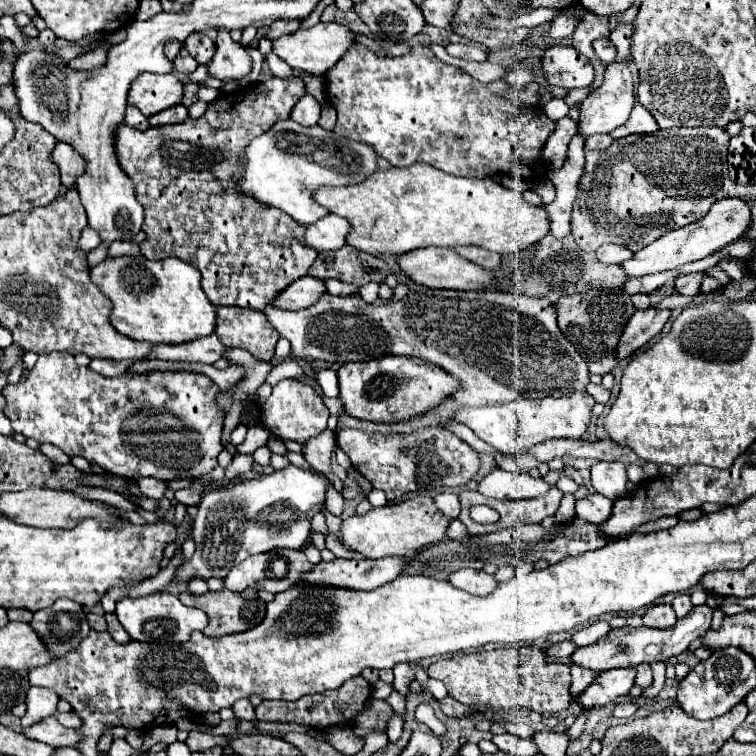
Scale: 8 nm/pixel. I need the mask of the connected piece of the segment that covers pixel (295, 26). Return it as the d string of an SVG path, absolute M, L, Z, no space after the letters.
M282 19L282 21L276 21L270 25L270 31L268 31L268 37L270 39L278 39L278 35L290 35L294 31L298 31L302 27L302 21L300 19Z

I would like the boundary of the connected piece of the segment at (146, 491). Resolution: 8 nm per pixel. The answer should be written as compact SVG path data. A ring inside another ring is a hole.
M140 477L140 479L136 481L136 485L138 485L138 489L140 489L140 493L142 493L144 497L152 497L152 499L162 499L162 495L164 495L164 491L166 491L164 481L150 479L150 477Z

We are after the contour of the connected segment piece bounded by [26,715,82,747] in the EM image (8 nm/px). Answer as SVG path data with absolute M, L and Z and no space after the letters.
M54 715L46 717L40 723L36 723L34 727L30 727L26 731L26 735L30 739L46 741L48 745L54 745L54 747L74 747L82 739L80 729L66 729L64 725L58 723L58 719Z

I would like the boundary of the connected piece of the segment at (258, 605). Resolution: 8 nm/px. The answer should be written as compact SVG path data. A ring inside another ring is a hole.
M220 589L220 591L208 591L204 595L192 595L190 591L182 591L178 597L180 597L180 601L184 605L204 609L204 613L208 615L208 627L202 633L206 637L222 637L222 635L248 631L248 629L260 625L264 615L266 615L266 603L258 597L256 589L244 589L240 593L234 593L234 591L228 591L228 589Z

